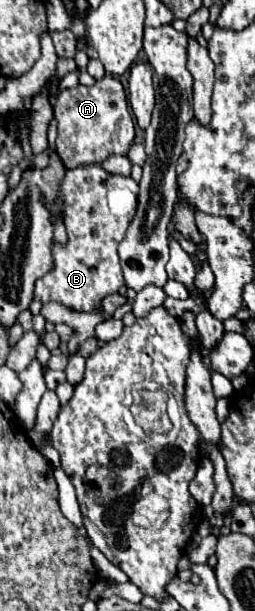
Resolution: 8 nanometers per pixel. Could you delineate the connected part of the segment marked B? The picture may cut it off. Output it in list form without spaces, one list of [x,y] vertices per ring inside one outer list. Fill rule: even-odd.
[[[99,164],[79,166],[67,172],[61,184],[61,200],[65,206],[63,224],[67,228],[69,242],[65,246],[53,244],[55,268],[37,280],[37,300],[55,300],[69,308],[91,312],[103,296],[117,292],[125,284],[117,244],[123,240],[127,224],[135,214],[137,192],[139,184],[133,178],[109,174]]]

